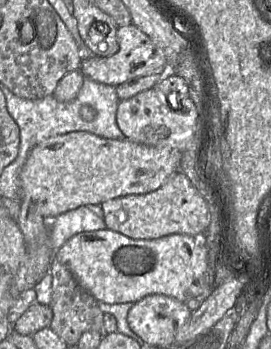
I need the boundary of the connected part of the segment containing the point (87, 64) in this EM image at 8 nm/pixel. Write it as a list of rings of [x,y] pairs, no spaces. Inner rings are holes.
[[[131,24],[117,30],[119,50],[110,57],[92,56],[81,63],[80,71],[98,83],[119,86],[134,78],[167,73],[167,59],[162,50],[137,26]]]

